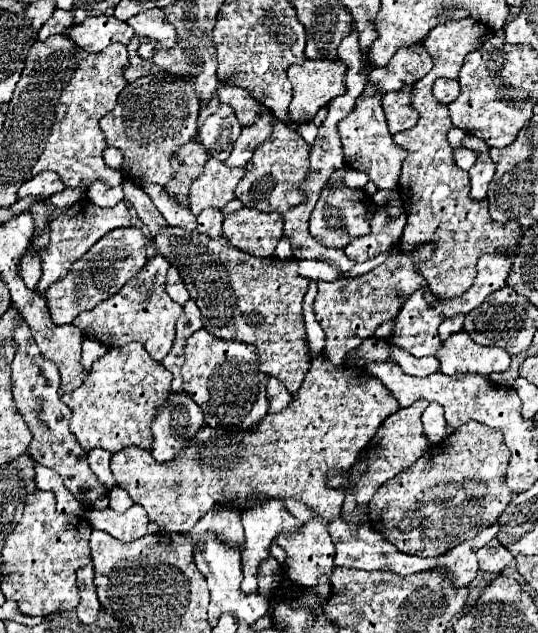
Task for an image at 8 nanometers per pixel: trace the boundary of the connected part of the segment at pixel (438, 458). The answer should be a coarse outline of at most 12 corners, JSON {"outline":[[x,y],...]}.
{"outline":[[459,426],[387,480],[369,522],[441,556],[511,502],[503,432]]}

